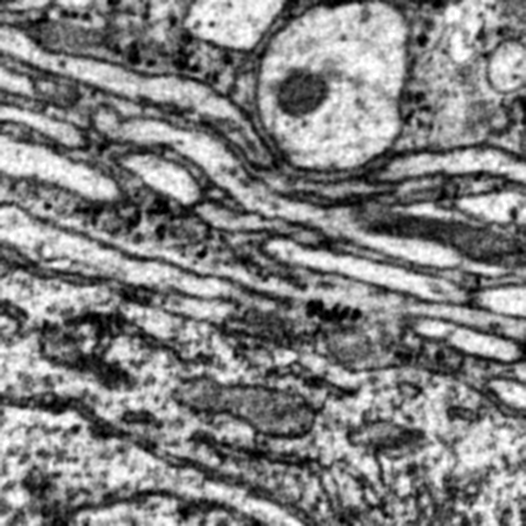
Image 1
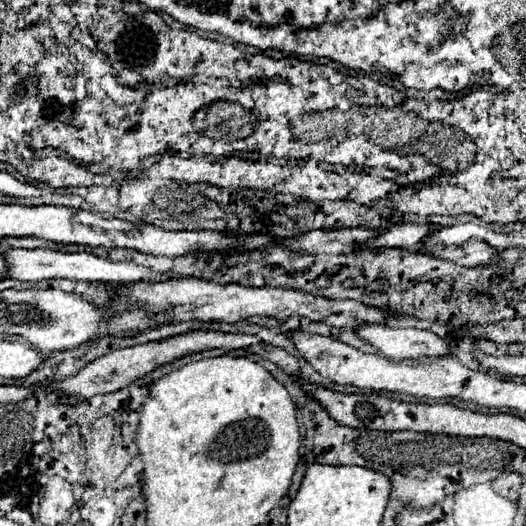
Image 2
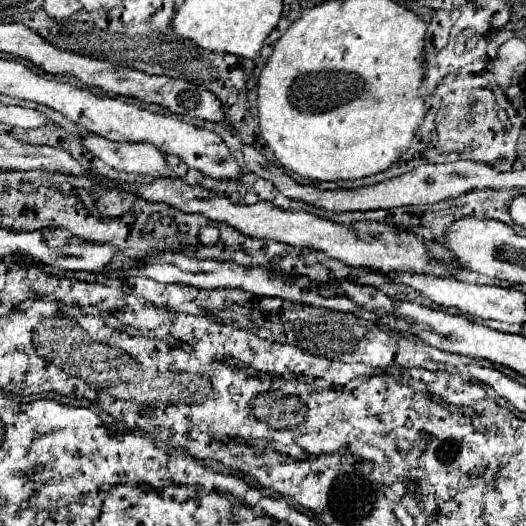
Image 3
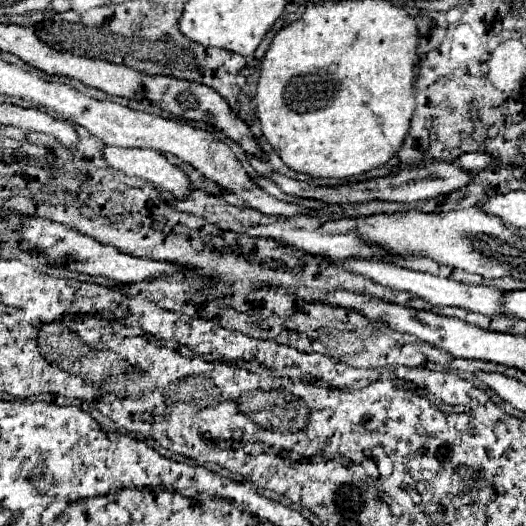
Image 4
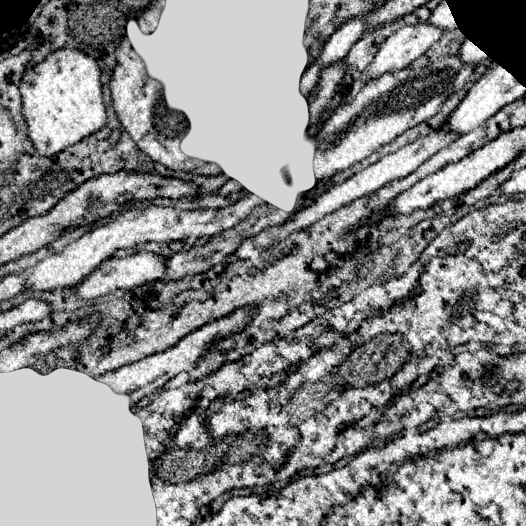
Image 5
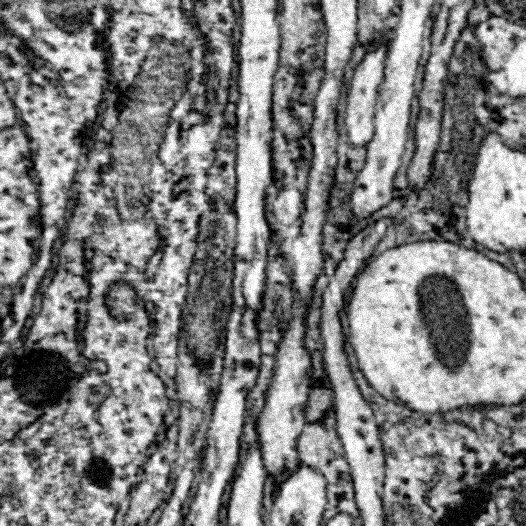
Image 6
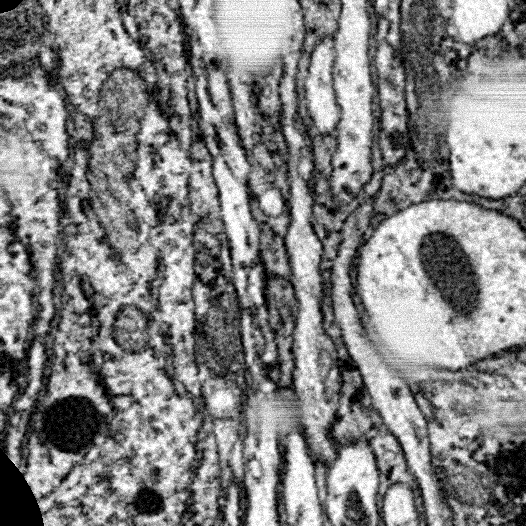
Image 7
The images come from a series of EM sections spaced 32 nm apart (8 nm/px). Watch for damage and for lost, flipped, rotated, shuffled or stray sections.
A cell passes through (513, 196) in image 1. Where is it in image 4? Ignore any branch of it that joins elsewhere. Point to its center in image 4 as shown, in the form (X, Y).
(521, 210)

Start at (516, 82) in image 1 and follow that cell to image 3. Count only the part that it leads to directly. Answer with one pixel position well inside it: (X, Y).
(514, 53)

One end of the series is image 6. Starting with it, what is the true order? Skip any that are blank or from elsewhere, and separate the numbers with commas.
6, 7, 3, 2, 4, 5, 1

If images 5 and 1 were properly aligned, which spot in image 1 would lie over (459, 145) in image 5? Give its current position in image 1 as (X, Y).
(485, 317)

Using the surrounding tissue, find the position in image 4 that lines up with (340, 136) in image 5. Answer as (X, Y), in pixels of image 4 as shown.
(407, 227)

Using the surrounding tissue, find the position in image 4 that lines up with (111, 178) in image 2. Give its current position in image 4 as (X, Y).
(398, 373)

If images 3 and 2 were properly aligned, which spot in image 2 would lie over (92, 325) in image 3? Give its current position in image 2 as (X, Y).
(421, 173)

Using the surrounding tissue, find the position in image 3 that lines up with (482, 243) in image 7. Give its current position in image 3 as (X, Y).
(316, 50)

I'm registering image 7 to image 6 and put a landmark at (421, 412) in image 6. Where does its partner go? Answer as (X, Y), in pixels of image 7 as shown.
(450, 372)

